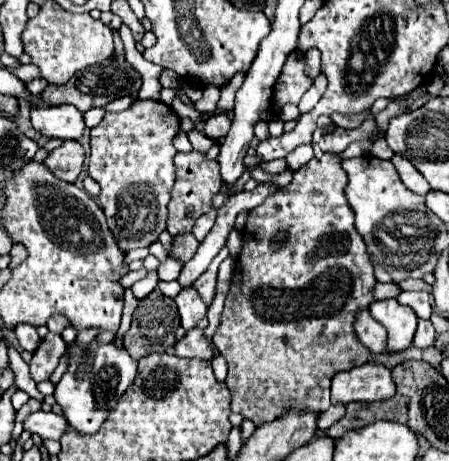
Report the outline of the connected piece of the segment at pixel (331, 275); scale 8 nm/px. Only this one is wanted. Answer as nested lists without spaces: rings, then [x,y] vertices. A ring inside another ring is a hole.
[[[325,152],[319,160],[311,158],[303,168],[299,168],[293,174],[293,182],[289,186],[281,188],[273,196],[269,196],[269,200],[265,200],[257,208],[249,210],[249,218],[247,218],[247,224],[243,228],[243,250],[241,250],[241,254],[239,254],[239,258],[235,262],[231,288],[229,288],[229,294],[227,294],[227,300],[225,300],[225,306],[223,306],[223,312],[221,312],[219,328],[213,334],[213,344],[229,364],[225,384],[233,394],[231,410],[243,414],[255,426],[267,424],[267,422],[271,422],[275,418],[281,418],[287,410],[325,412],[331,406],[331,402],[329,402],[329,382],[331,382],[331,378],[341,370],[351,370],[355,366],[365,364],[367,358],[369,358],[369,350],[355,336],[353,322],[355,322],[357,312],[361,308],[367,308],[373,302],[373,286],[375,286],[377,280],[373,276],[373,266],[369,262],[365,242],[363,242],[361,234],[355,230],[353,210],[349,208],[345,192],[343,192],[345,186],[347,186],[347,174],[341,168],[341,160],[343,158],[339,154],[331,154],[331,152]]]

